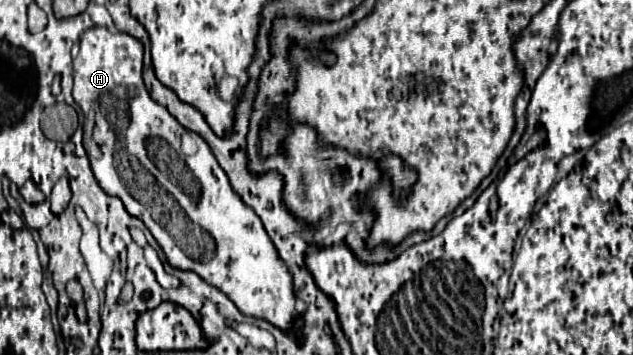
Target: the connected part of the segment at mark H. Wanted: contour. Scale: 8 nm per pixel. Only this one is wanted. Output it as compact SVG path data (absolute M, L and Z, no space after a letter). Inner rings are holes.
M92 27L92 29L84 31L80 37L80 51L74 59L74 91L72 91L72 95L74 95L74 101L82 107L84 115L88 115L90 111L94 113L92 139L100 149L100 157L98 159L90 157L90 165L92 165L96 181L108 195L116 195L118 199L122 199L122 203L130 215L134 215L146 223L146 227L150 229L150 233L154 235L158 245L162 247L162 251L172 267L190 269L190 271L198 273L206 283L224 291L244 315L266 319L272 325L290 331L294 327L294 319L298 317L298 311L296 311L296 297L292 293L292 275L290 275L288 267L278 257L276 247L270 241L268 233L264 231L260 217L250 207L246 207L240 201L240 197L232 191L226 173L218 165L216 157L212 155L212 151L208 149L204 139L200 135L194 135L192 131L184 129L176 121L176 117L172 117L168 113L168 109L164 109L164 105L156 105L156 101L152 101L152 97L144 85L144 79L142 79L142 55L144 55L142 43L138 39L130 37L128 33L110 31L106 27ZM120 135L124 135L124 143L120 141L120 145L118 145Z

